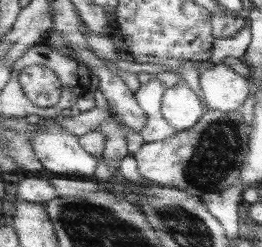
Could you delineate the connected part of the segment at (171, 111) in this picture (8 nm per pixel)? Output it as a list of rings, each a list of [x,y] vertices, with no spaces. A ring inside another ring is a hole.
[[[180,81],[163,90],[159,110],[164,121],[174,130],[180,131],[198,122],[204,106],[187,85]]]

